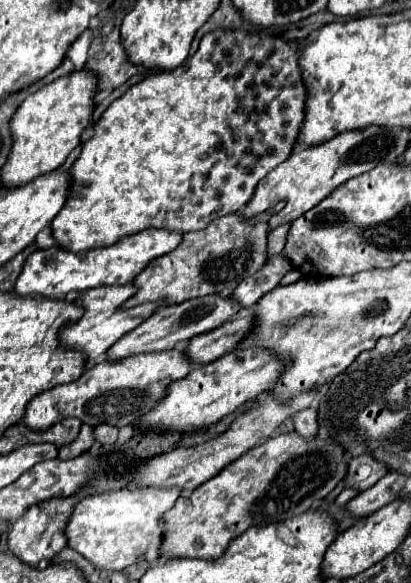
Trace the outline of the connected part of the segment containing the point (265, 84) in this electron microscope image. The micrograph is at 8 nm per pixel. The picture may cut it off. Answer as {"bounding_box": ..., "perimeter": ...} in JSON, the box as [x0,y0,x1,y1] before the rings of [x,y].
{"bounding_box":[51,28,307,252],"perimeter":[[[219,28],[219,30],[205,34],[201,38],[199,50],[193,56],[189,56],[175,70],[147,76],[139,84],[131,86],[121,98],[117,98],[105,110],[103,118],[93,126],[93,138],[83,142],[81,156],[71,166],[73,186],[69,188],[67,204],[51,222],[53,238],[59,242],[59,246],[65,250],[73,250],[73,252],[85,252],[85,250],[93,250],[93,248],[101,248],[101,246],[111,246],[119,238],[141,232],[145,228],[167,228],[167,230],[185,234],[191,230],[205,228],[215,218],[239,212],[253,196],[259,180],[267,172],[271,172],[277,164],[281,164],[285,158],[289,158],[289,154],[293,152],[293,146],[297,142],[297,134],[301,132],[301,122],[305,120],[303,112],[305,112],[307,90],[303,86],[303,78],[301,78],[301,70],[299,70],[299,56],[301,56],[299,44],[295,40],[287,40],[279,34],[269,34],[267,30],[247,32],[243,28]]]}

